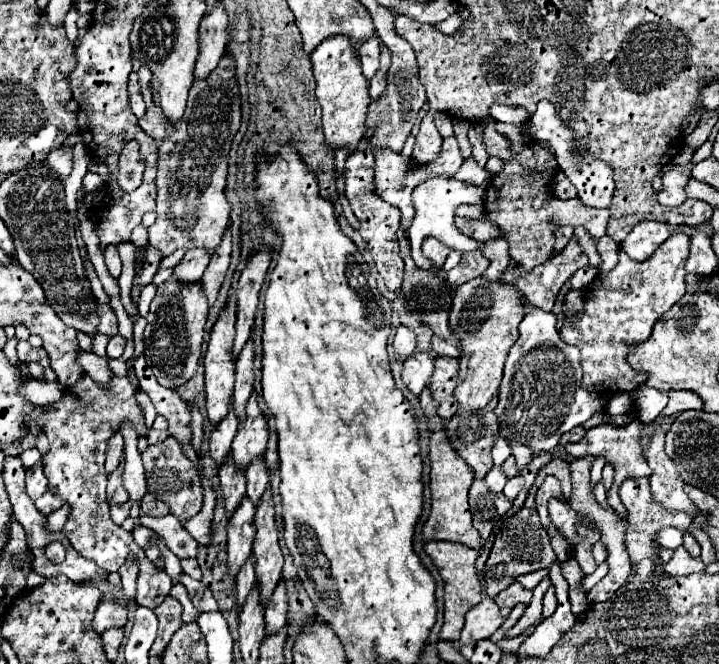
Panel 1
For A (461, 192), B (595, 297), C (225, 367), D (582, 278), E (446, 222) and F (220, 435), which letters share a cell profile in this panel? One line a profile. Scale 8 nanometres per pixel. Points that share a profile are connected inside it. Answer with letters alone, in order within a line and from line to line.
A E
B
C
D
F

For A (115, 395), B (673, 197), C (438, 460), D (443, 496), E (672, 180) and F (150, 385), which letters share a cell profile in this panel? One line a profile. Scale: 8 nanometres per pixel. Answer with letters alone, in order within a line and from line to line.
A
B E
C D
F

